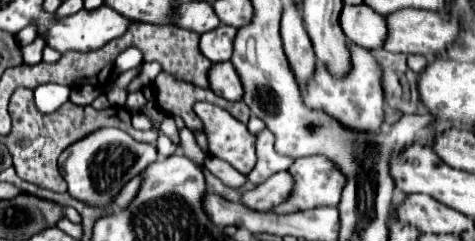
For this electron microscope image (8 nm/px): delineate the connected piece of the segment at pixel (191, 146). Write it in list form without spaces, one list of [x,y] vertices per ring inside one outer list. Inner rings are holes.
[[[180,128],[178,130],[180,132],[180,146],[182,146],[182,154],[184,156],[192,156],[194,158],[194,162],[198,162],[198,164],[204,164],[204,160],[206,160],[206,154],[200,150],[200,146],[196,144],[196,140],[194,140],[194,134],[188,130],[188,128]]]

